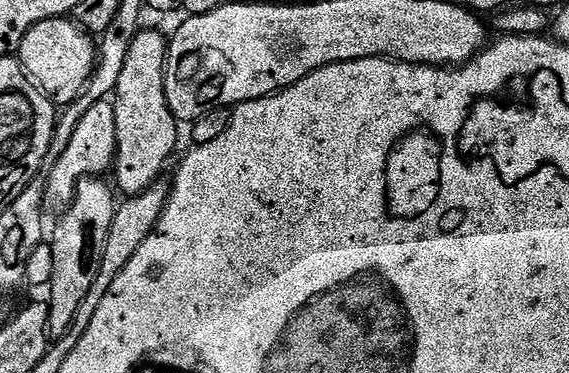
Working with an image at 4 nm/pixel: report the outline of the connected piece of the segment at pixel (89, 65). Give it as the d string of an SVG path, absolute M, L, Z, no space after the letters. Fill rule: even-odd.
M60 18L37 22L19 43L17 59L23 65L27 75L43 91L51 103L56 106L72 104L83 93L95 71L97 44L84 32L74 19Z

